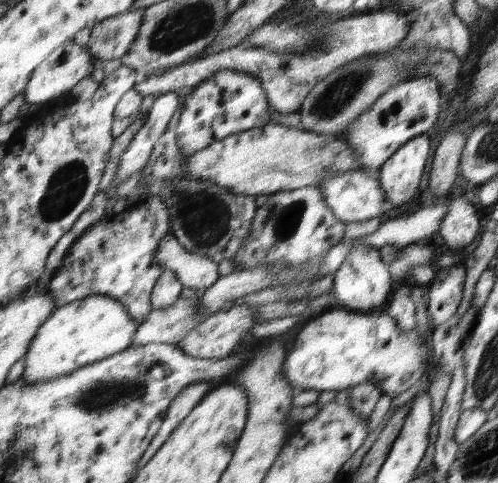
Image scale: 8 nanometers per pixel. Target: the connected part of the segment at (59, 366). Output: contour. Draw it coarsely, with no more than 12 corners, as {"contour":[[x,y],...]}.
{"contour":[[96,294],[58,307],[25,359],[27,383],[119,354],[139,323]]}

